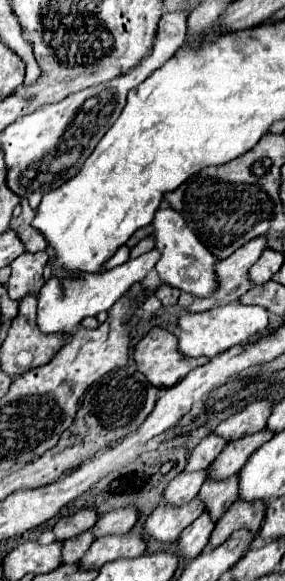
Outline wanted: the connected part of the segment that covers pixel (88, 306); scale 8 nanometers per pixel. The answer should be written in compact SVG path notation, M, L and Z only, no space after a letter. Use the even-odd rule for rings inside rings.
M154 249L146 255L142 255L138 261L130 259L128 263L114 267L110 271L98 273L98 275L68 277L64 281L58 281L56 277L52 277L40 289L40 295L38 295L38 317L36 317L38 329L44 335L50 335L50 333L74 335L74 329L82 323L84 317L96 317L98 313L108 311L118 299L122 299L130 291L130 287L134 283L140 283L146 277L146 273L158 263L158 259L160 259L160 251ZM62 289L64 289L64 295L62 295Z

